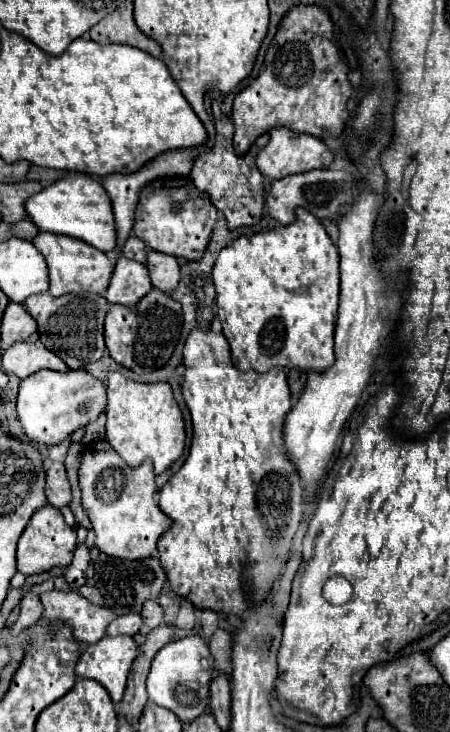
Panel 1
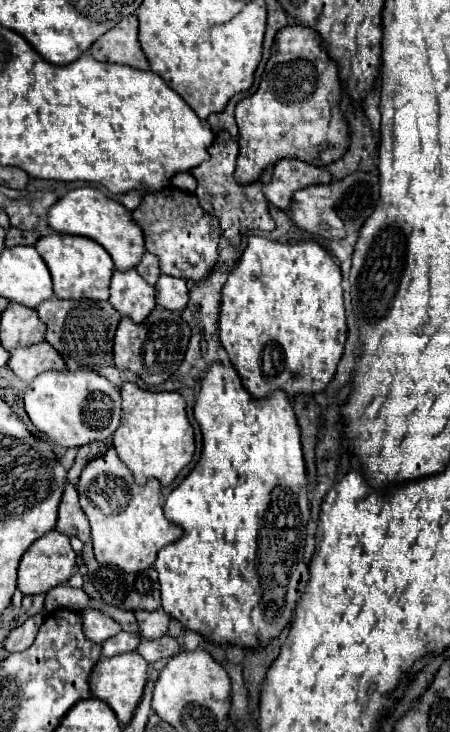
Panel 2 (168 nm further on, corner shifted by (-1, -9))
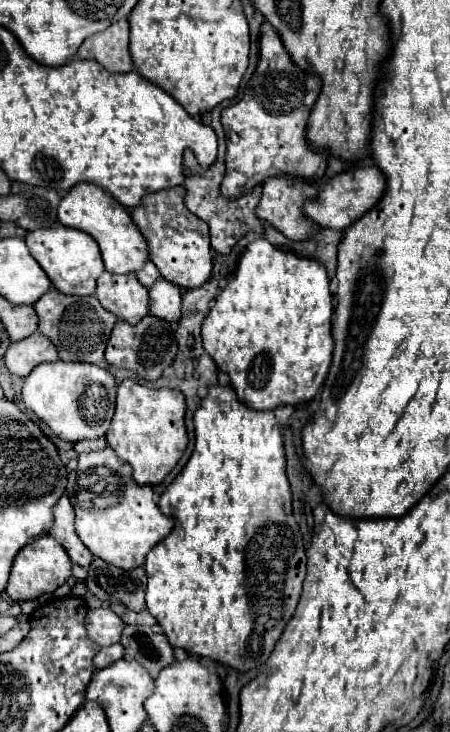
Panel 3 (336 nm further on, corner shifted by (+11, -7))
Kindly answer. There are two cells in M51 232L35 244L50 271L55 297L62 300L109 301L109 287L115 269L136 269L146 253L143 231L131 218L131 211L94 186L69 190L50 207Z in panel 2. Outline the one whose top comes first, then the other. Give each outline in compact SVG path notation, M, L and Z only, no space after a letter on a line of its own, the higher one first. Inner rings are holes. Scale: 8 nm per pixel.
M94 186L69 190L65 196L59 197L50 207L47 220L51 231L86 236L101 244L112 258L115 269L121 271L136 269L146 253L143 231L131 218L131 211Z
M51 231L48 235L41 235L35 248L50 271L55 297L62 300L109 301L109 287L115 264L101 244L86 236Z

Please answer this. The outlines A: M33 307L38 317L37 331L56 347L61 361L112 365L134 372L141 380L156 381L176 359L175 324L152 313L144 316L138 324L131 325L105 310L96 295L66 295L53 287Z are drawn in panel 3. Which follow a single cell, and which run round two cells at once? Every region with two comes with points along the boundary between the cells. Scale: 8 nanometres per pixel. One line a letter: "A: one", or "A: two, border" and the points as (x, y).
A: two, border (118, 319), (109, 333), (105, 345), (104, 363)

